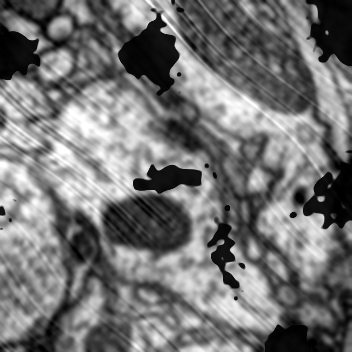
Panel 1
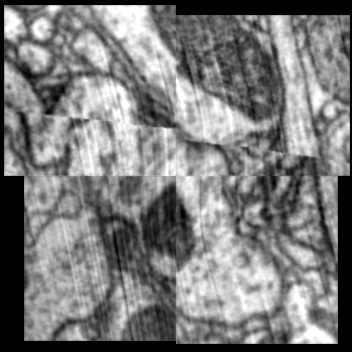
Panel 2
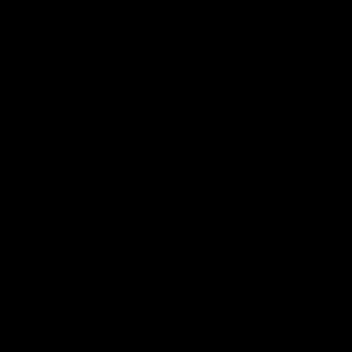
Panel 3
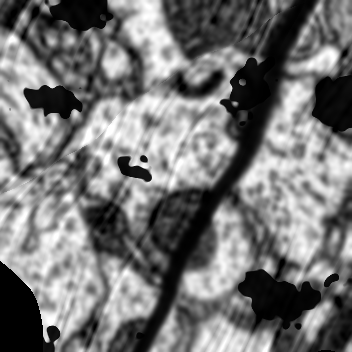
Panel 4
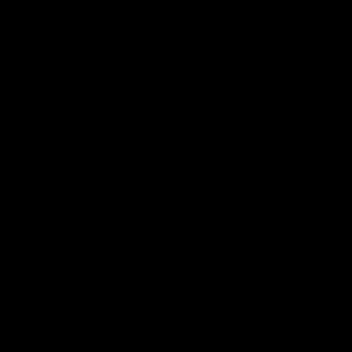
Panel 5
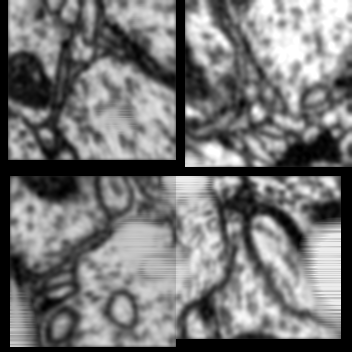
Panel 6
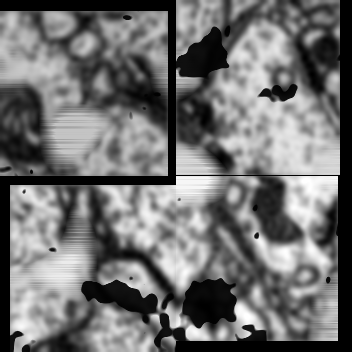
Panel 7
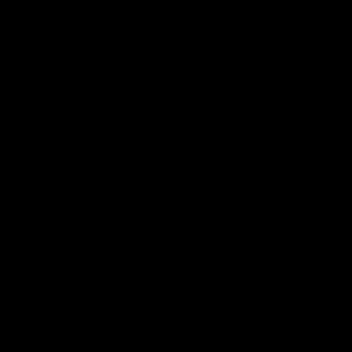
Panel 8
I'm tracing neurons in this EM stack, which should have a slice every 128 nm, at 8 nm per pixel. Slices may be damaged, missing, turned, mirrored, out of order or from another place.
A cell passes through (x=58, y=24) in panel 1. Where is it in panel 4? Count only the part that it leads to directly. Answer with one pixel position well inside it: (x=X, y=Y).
(x=70, y=40)

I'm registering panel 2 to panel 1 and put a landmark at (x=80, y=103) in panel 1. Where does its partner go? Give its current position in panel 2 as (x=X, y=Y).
(x=68, y=107)

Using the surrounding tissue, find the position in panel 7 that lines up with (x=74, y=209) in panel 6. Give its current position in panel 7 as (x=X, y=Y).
(x=210, y=15)

